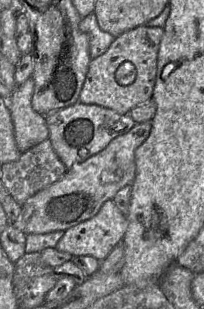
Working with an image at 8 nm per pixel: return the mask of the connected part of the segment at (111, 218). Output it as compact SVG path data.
M107 200L95 216L65 230L56 248L72 256L89 255L102 261L122 242L127 226L126 215L113 200Z

